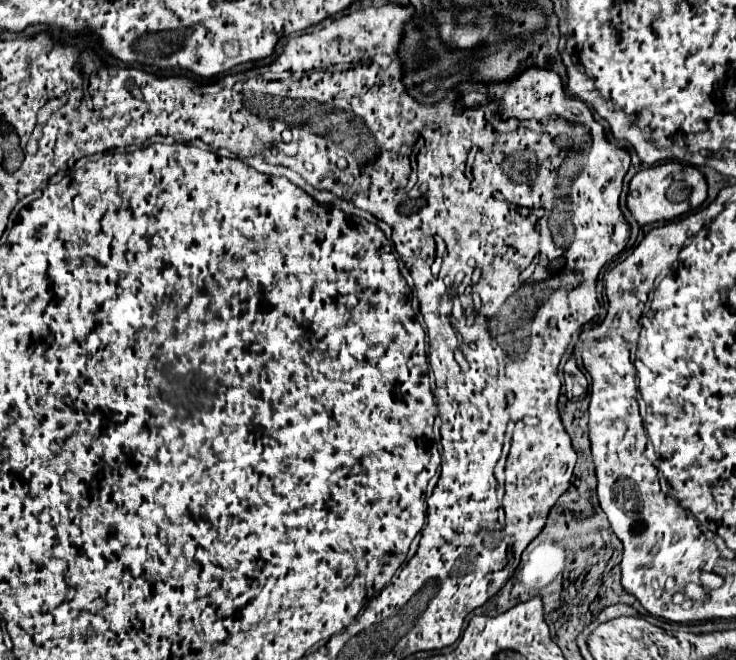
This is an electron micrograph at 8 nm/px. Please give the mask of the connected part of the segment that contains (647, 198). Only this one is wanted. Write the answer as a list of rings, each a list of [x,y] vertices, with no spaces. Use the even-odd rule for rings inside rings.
[[[665,162],[653,168],[645,168],[637,172],[629,184],[629,196],[627,206],[635,220],[645,226],[659,220],[673,220],[681,214],[687,214],[689,210],[699,208],[707,200],[707,180],[703,172],[699,172],[691,164],[681,162]]]

